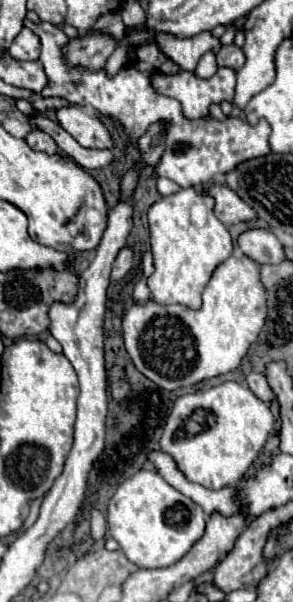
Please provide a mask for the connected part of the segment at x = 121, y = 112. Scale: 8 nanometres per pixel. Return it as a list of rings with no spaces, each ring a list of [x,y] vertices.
[[[31,22],[29,28],[41,40],[41,64],[49,76],[49,84],[43,88],[43,96],[59,96],[71,104],[95,108],[103,116],[115,118],[121,122],[123,130],[129,136],[129,142],[139,150],[137,140],[149,130],[151,124],[163,124],[165,128],[165,150],[161,160],[153,168],[153,178],[167,176],[169,180],[177,182],[181,188],[189,186],[207,186],[213,182],[215,176],[227,174],[237,164],[245,160],[253,160],[257,156],[265,156],[271,152],[269,148],[269,134],[271,126],[267,120],[259,120],[257,124],[249,124],[239,116],[227,116],[223,122],[215,120],[211,114],[203,116],[201,120],[189,120],[181,112],[179,100],[173,100],[153,88],[153,70],[141,72],[131,64],[125,64],[115,76],[109,76],[105,68],[93,72],[81,64],[71,66],[65,58],[63,48],[69,44],[69,36],[51,22]]]

